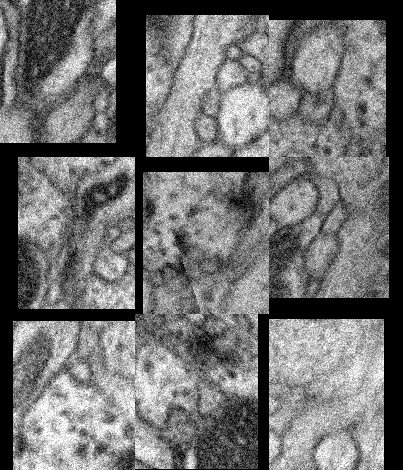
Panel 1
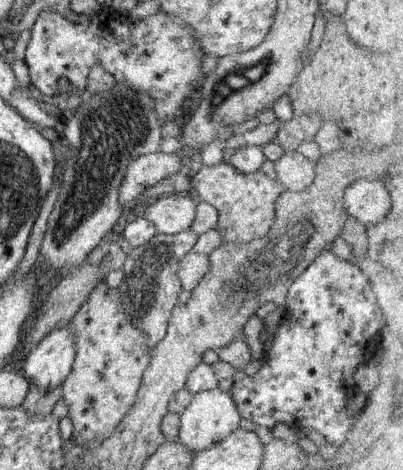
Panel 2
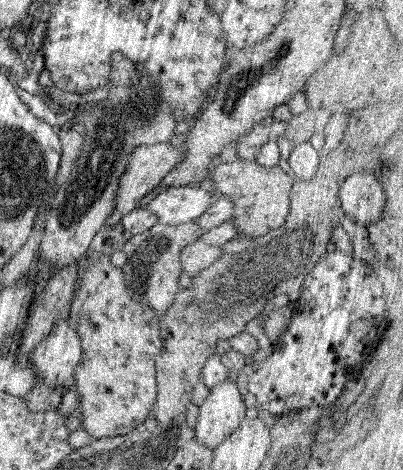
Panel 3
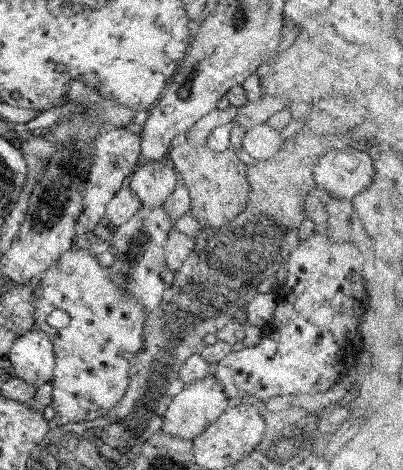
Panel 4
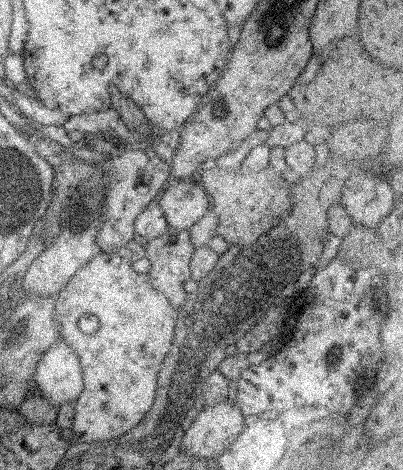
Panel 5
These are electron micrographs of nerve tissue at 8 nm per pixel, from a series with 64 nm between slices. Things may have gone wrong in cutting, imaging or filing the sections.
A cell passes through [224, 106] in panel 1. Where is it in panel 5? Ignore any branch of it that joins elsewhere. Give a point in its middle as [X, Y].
[214, 432]

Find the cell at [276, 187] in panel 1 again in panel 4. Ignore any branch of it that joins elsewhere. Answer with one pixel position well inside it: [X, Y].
[240, 34]

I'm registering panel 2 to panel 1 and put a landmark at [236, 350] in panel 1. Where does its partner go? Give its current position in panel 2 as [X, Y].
[134, 32]

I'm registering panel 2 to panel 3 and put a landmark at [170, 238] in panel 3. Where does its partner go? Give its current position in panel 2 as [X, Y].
[170, 247]

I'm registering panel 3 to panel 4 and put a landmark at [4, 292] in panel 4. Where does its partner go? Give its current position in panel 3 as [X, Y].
[37, 285]

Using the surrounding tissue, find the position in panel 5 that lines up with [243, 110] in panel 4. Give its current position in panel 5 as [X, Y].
[280, 127]

